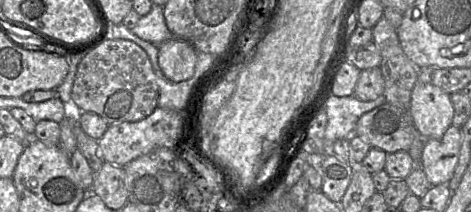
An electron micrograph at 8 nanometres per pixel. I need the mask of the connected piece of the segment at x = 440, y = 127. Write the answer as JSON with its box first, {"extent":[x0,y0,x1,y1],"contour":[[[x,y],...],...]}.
{"extent":[410,82,453,139],"contour":[[[417,82],[411,93],[410,114],[424,139],[440,139],[453,121],[451,94],[432,84]]]}

